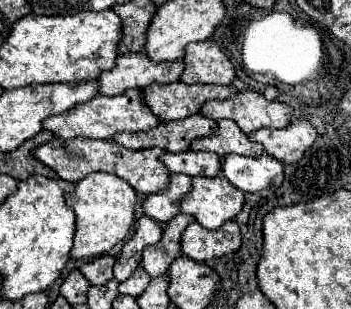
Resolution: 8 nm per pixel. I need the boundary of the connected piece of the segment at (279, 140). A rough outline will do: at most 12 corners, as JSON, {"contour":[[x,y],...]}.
{"contour":[[301,118],[281,130],[259,128],[249,140],[283,164],[297,162],[315,142]]}

